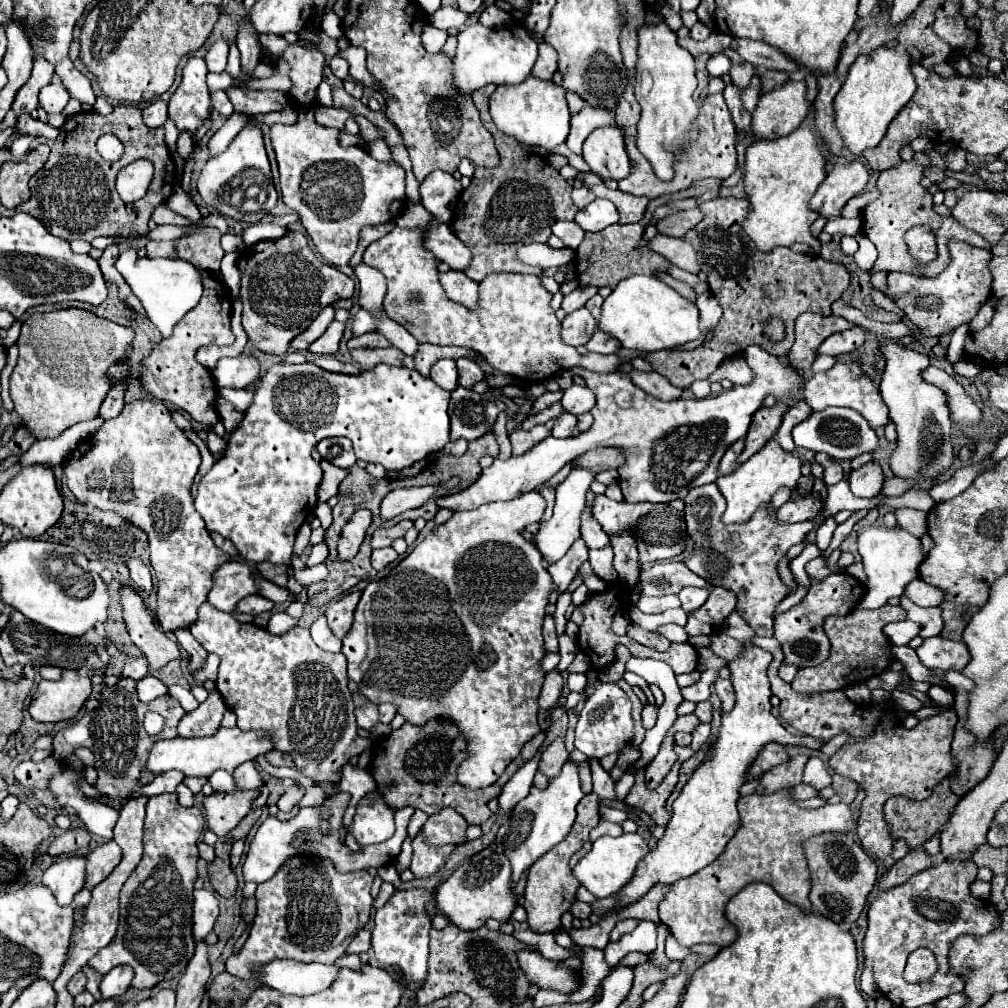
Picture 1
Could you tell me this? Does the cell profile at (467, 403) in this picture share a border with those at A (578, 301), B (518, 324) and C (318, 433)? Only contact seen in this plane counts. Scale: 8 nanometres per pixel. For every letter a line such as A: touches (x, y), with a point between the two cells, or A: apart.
A: apart
B: apart
C: touches (449, 417)

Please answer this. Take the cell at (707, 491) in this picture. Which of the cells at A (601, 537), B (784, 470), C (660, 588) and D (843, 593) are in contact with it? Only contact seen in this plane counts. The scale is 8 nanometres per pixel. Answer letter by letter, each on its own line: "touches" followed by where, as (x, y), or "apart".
A: apart
B: touches (726, 507)
C: touches (697, 574)
D: touches (772, 626)

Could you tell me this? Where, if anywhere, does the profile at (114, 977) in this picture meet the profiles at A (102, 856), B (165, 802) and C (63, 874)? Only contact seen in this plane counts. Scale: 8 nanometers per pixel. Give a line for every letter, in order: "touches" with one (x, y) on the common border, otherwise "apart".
A: apart
B: touches (122, 965)
C: apart

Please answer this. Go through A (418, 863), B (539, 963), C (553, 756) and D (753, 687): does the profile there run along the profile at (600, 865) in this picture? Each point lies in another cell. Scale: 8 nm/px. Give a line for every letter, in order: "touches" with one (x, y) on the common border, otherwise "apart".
A: apart
B: apart
C: apart
D: touches (634, 873)

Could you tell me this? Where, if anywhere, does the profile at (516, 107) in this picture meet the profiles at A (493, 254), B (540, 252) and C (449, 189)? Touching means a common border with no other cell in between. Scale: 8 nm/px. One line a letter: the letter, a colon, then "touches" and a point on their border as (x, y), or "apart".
A: touches (493, 120)
B: apart
C: apart

